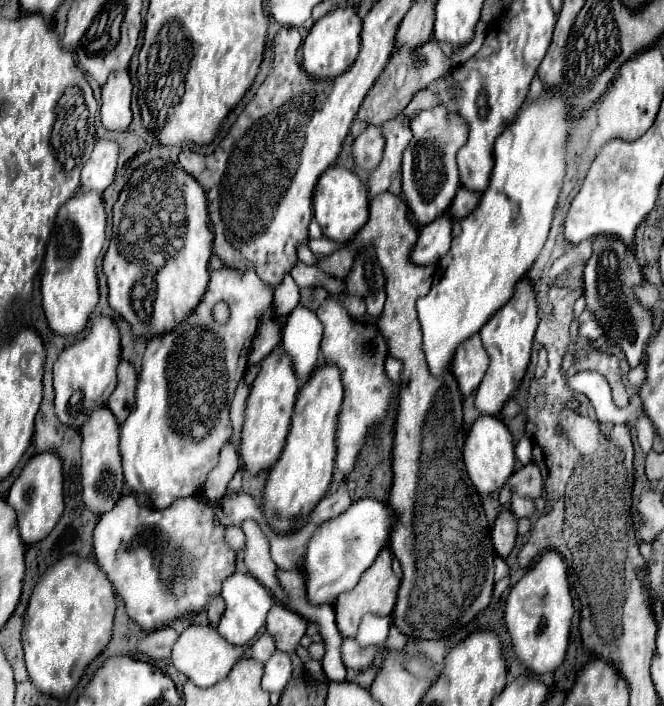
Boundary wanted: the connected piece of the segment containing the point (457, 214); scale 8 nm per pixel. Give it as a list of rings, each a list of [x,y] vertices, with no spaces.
[[[459,188],[455,200],[453,200],[451,206],[449,206],[449,216],[451,216],[453,220],[465,218],[467,214],[471,214],[471,212],[475,210],[475,206],[479,204],[479,198],[481,198],[481,194],[471,192],[471,190],[467,190],[467,188]]]

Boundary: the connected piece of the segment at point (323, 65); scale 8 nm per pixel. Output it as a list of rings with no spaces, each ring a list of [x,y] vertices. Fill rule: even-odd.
[[[341,6],[323,18],[319,18],[313,28],[309,30],[305,42],[303,42],[303,68],[311,78],[331,80],[339,74],[347,72],[361,48],[361,18],[357,16],[355,8]]]

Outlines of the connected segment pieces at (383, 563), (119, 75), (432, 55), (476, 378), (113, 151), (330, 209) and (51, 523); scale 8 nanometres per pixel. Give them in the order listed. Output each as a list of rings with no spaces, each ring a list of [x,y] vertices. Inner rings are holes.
[[[385,546],[377,560],[363,572],[359,584],[349,590],[349,592],[343,592],[337,602],[335,602],[335,614],[337,614],[337,626],[339,626],[339,632],[341,636],[355,636],[357,634],[357,628],[361,624],[361,618],[365,614],[379,614],[379,616],[387,616],[393,612],[395,608],[395,602],[397,602],[397,590],[399,590],[399,584],[401,580],[393,574],[391,570],[391,562],[393,562],[393,554],[389,550],[389,546]]]
[[[113,72],[103,86],[101,122],[107,130],[127,130],[131,124],[131,92],[133,84],[127,72]]]
[[[427,40],[425,44],[421,44],[419,48],[411,50],[401,46],[399,52],[395,52],[389,60],[389,64],[385,66],[383,74],[379,76],[379,80],[375,82],[375,86],[371,88],[371,92],[367,94],[357,118],[365,120],[369,124],[383,124],[387,120],[393,120],[399,112],[405,110],[405,106],[409,104],[409,100],[413,98],[413,94],[423,88],[429,86],[431,82],[435,82],[437,78],[441,78],[445,72],[451,70],[451,62],[449,58],[441,52],[441,48],[437,46],[435,40]]]
[[[479,334],[471,336],[457,348],[453,360],[453,374],[457,378],[463,396],[469,396],[477,390],[479,382],[485,376],[487,366],[489,366],[489,354],[485,352]]]
[[[97,140],[91,160],[83,166],[81,172],[81,188],[103,192],[115,180],[119,146],[111,140]]]
[[[331,166],[321,174],[317,182],[315,196],[313,196],[313,208],[315,208],[315,220],[321,224],[323,234],[331,240],[347,242],[365,226],[369,218],[367,186],[357,178],[355,172],[343,166]]]
[[[43,452],[33,456],[19,478],[13,482],[7,502],[15,508],[17,512],[17,526],[19,534],[25,544],[35,544],[41,542],[49,532],[57,526],[61,514],[63,514],[63,468],[61,460],[53,452]]]

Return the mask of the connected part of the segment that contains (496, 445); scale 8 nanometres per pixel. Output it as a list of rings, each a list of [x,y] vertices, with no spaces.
[[[481,416],[471,426],[467,444],[463,448],[463,458],[467,464],[467,474],[479,494],[491,494],[495,490],[501,490],[501,486],[513,474],[515,466],[515,444],[509,428],[497,416]]]

